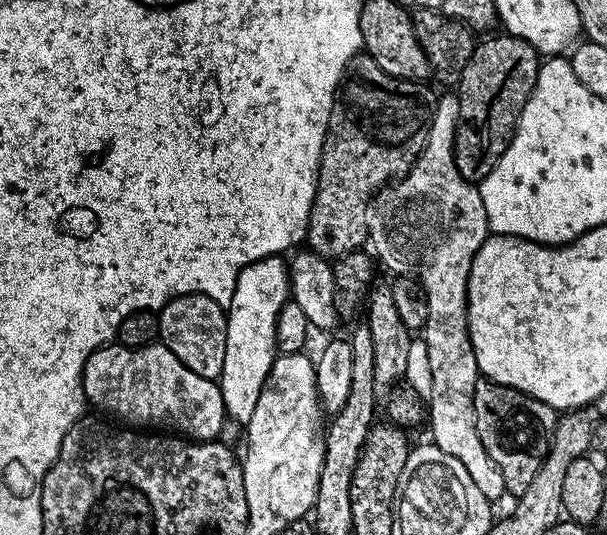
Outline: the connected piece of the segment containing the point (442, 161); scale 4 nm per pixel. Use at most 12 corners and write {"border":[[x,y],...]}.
{"border":[[459,95],[377,192],[375,259],[424,288],[431,443],[505,495],[474,414],[470,266],[490,229],[458,174]]}

